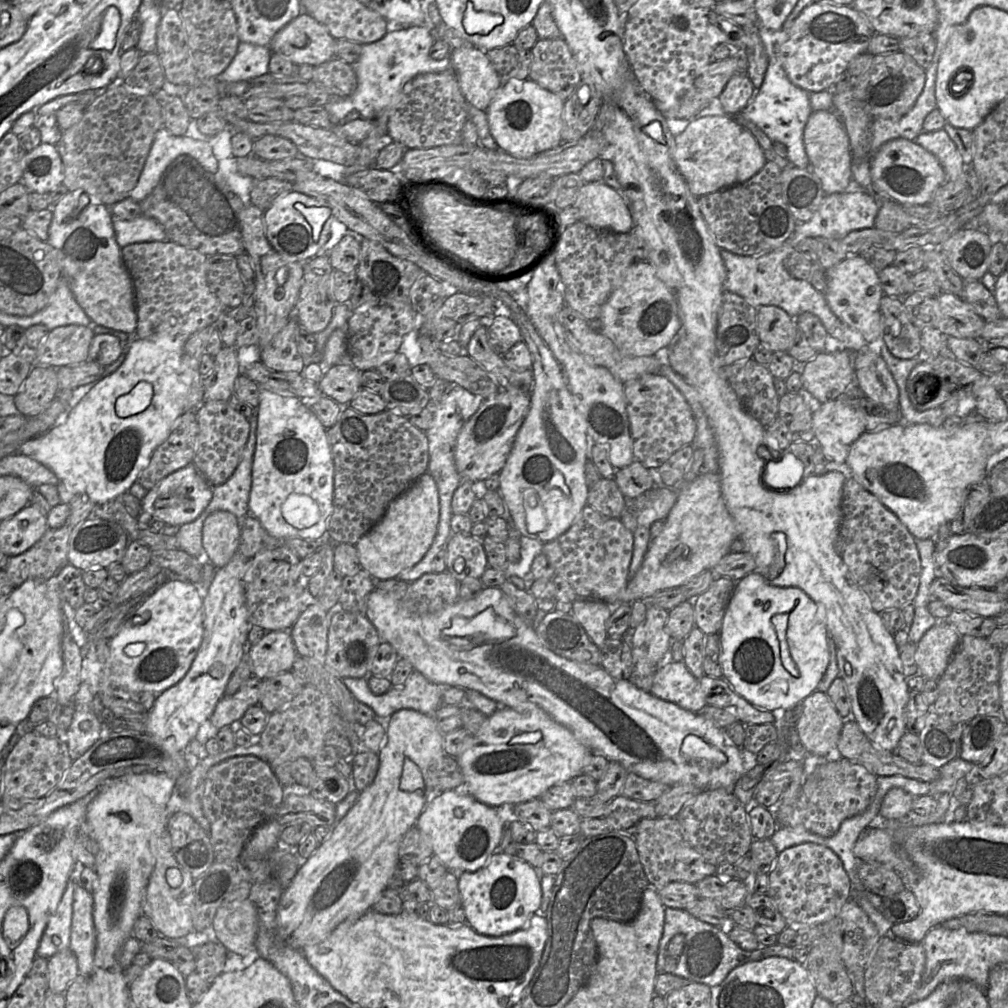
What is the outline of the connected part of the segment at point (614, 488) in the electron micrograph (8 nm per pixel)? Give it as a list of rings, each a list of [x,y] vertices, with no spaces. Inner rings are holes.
[[[601,478],[594,487],[588,489],[588,505],[607,518],[620,518],[626,498],[614,478]]]

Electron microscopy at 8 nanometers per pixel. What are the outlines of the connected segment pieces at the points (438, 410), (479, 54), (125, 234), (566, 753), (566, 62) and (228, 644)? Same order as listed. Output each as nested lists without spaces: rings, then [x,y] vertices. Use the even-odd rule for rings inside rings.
[[[457,385],[447,395],[442,396],[438,404],[432,404],[433,419],[429,428],[424,431],[428,439],[429,461],[427,472],[433,477],[436,482],[440,502],[440,517],[436,535],[430,546],[444,547],[452,535],[451,528],[448,524],[448,512],[455,490],[463,482],[460,476],[454,459],[454,451],[459,433],[466,422],[477,412],[485,399],[480,395],[475,395],[463,387]]]
[[[475,47],[452,49],[451,69],[469,106],[486,111],[502,85],[486,52]]]
[[[112,214],[112,222],[117,243],[121,248],[139,242],[170,241],[156,220],[143,215],[126,221]]]
[[[534,703],[497,709],[487,717],[469,745],[455,758],[464,776],[464,789],[494,808],[536,798],[550,787],[569,783],[582,773],[590,751],[564,725]]]
[[[538,39],[531,53],[529,79],[567,100],[581,81],[581,74],[565,40]]]
[[[237,551],[227,565],[218,568],[204,593],[204,635],[186,675],[174,686],[157,695],[145,720],[147,733],[169,753],[184,752],[196,738],[200,726],[212,715],[225,695],[226,686],[248,646],[250,629],[243,576],[249,559]]]

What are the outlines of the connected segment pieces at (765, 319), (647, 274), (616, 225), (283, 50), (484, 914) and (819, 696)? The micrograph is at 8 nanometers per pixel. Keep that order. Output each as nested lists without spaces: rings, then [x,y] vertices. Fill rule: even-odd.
[[[765,305],[757,309],[757,333],[760,342],[772,352],[788,352],[794,344],[797,332],[794,318],[780,307]]]
[[[642,260],[634,261],[626,270],[622,284],[610,295],[602,306],[599,319],[602,323],[601,332],[615,344],[622,354],[627,356],[653,356],[659,349],[667,347],[681,328],[680,309],[675,293],[658,278],[653,266],[648,261]]]
[[[604,182],[585,183],[577,195],[573,206],[576,206],[581,214],[583,222],[601,229],[618,233],[629,233],[633,227],[633,218],[629,207],[622,196]]]
[[[303,11],[273,36],[268,47],[293,64],[317,66],[335,57],[335,43],[328,29]]]
[[[498,847],[482,868],[475,872],[459,873],[458,889],[465,924],[476,933],[488,937],[499,937],[522,929],[540,908],[541,876],[539,869],[502,852]]]
[[[814,691],[802,702],[802,713],[796,729],[803,751],[813,758],[835,754],[844,719],[826,693]]]

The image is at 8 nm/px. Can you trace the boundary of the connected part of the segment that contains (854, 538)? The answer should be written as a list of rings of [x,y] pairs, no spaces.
[[[847,476],[843,486],[837,551],[851,578],[865,593],[874,611],[902,609],[917,594],[921,563],[915,537],[899,518],[862,484]]]

